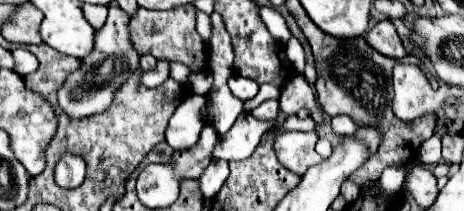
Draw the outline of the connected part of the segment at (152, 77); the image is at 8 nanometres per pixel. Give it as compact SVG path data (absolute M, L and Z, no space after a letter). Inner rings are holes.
M158 60L156 70L140 74L140 84L144 84L144 88L156 88L166 80L166 76L168 76L168 62Z

